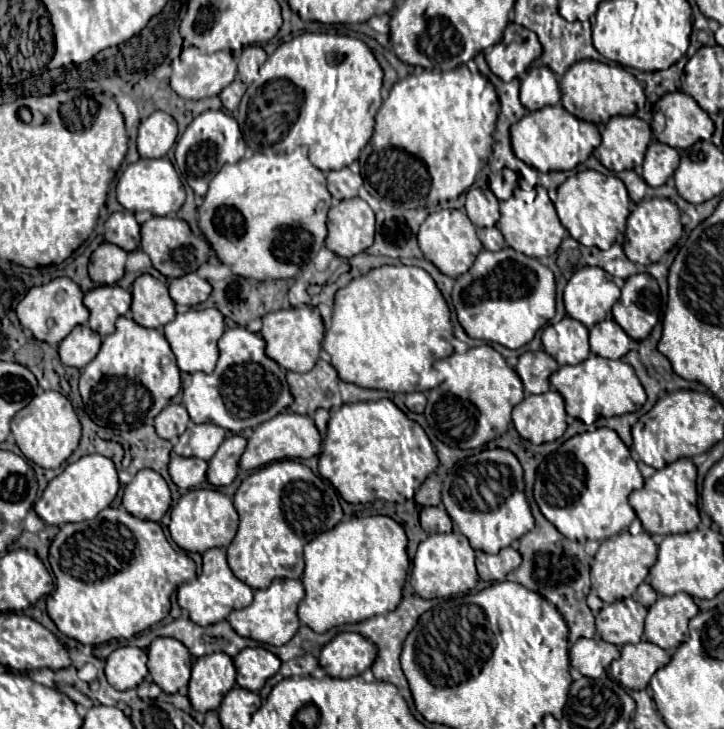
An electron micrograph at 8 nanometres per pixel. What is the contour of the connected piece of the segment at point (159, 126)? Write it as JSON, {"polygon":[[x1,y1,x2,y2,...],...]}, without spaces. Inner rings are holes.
{"polygon":[[153,112,139,124,137,150,143,158,163,158,177,140,177,122,167,112]]}

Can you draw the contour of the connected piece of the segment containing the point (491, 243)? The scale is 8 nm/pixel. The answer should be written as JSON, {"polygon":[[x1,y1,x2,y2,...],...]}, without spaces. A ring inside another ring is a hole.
{"polygon":[[495,226,493,228,477,228,477,236,479,236,485,250,497,252,497,250,505,247,505,238]]}

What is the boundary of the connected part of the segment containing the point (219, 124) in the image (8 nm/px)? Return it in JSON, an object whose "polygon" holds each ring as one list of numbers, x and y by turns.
{"polygon":[[205,110,187,126,183,136,177,140,175,146,177,172,193,188,195,194,205,196,205,190,213,180,213,174,217,174,217,170,221,170,225,162,239,162,245,156,245,148,247,146,239,130,239,124,229,112]]}

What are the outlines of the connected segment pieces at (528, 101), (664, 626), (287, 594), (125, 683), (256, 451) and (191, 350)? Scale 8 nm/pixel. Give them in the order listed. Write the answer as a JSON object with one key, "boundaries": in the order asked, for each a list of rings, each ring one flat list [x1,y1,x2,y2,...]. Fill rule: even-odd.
{"boundaries":[[[547,66,531,68,521,82,521,104,529,112,533,112,545,106,553,106,559,100,561,100,561,92,555,74]],[[685,592,659,596,645,618,645,638,659,648,677,648,689,636,687,624,697,614,697,604]],[[275,578,269,588,265,590,255,590,255,598,247,608,233,610,229,614,229,624,237,634,245,638,253,638,261,644,273,644,273,646,283,646,293,638,293,634,299,628,299,618,297,618,297,606,303,600,305,590,301,580,287,580,287,578]],[[133,646,117,648,105,662,105,676,115,690,137,688,147,676,147,652]],[[281,412,253,430,251,438,247,440,247,448,239,458,239,468,257,470,277,460,311,458,311,456,317,456,319,452,321,452,321,436,319,436,319,430,315,428,313,418,295,414,295,412]],[[205,308,205,310,187,310,183,314,177,314,175,320,171,320,165,326,165,338,171,344,171,350,177,358,177,366,181,372,213,372,213,366,219,358,217,340,221,338,225,330,225,318,217,308]]]}

